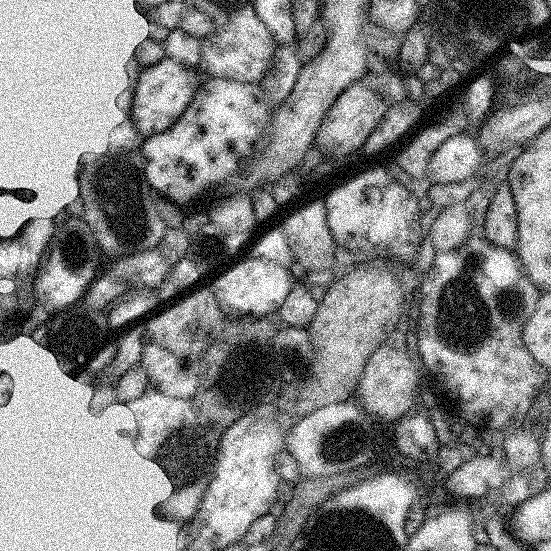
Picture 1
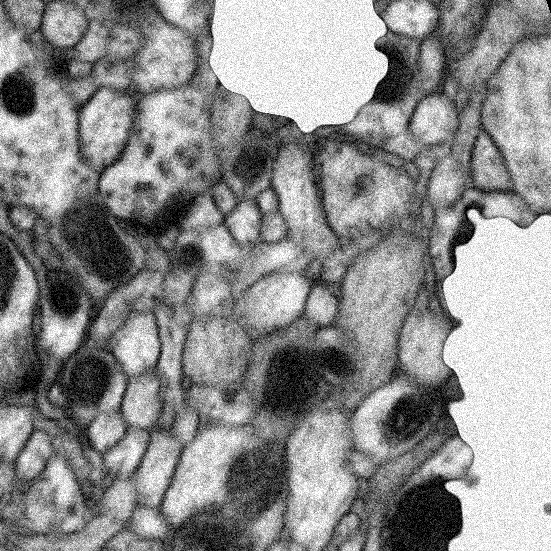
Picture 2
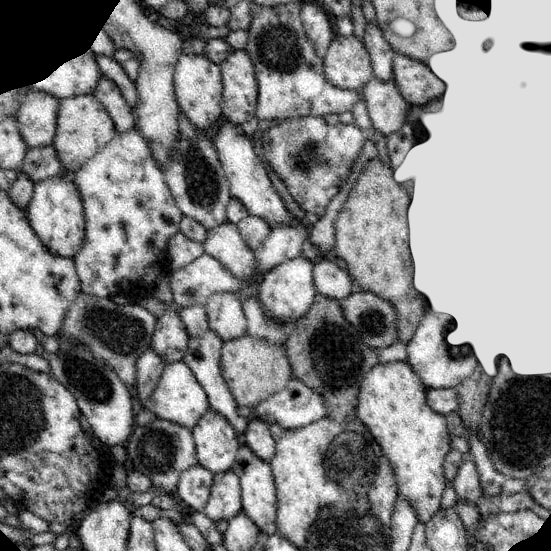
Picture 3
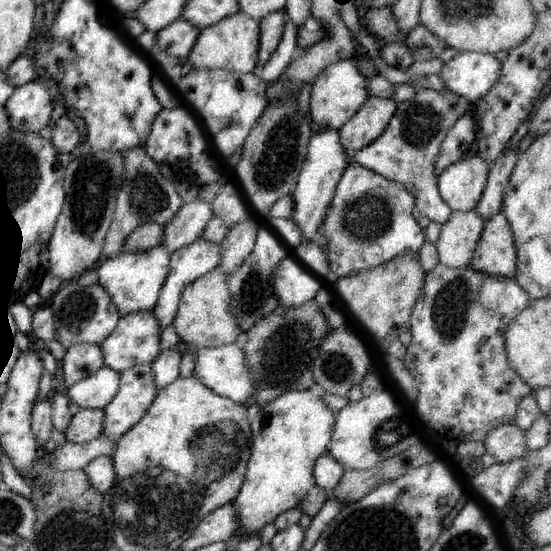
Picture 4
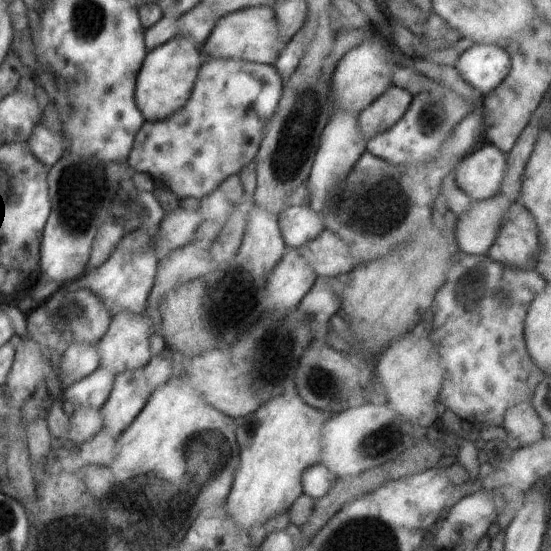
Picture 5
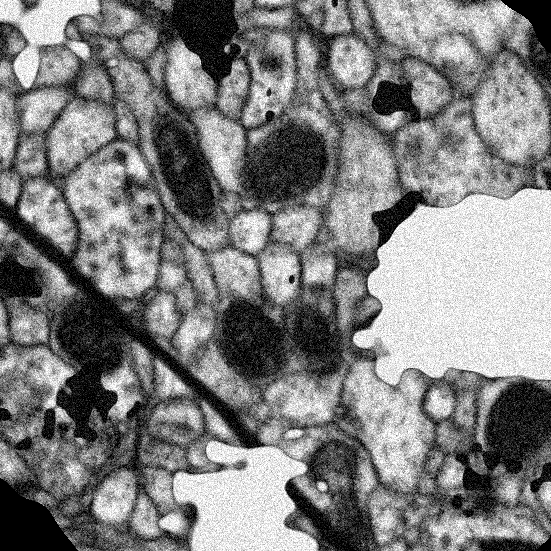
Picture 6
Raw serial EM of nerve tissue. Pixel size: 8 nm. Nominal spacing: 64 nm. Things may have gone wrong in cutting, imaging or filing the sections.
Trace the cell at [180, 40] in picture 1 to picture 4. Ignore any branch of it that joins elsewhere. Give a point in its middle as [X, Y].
[177, 38]

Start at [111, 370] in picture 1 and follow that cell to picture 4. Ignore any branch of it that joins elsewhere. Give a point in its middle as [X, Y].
[198, 258]

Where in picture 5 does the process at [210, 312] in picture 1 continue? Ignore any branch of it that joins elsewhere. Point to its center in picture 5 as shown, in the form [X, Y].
[181, 321]

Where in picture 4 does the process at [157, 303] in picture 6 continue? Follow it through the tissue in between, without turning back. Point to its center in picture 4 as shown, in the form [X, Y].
[186, 227]

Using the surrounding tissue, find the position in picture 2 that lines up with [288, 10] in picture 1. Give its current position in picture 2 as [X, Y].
[196, 8]

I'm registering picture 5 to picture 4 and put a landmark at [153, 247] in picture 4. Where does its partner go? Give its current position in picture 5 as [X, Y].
[137, 258]

